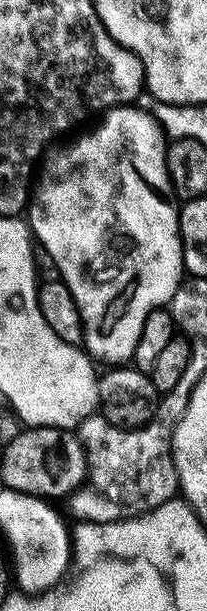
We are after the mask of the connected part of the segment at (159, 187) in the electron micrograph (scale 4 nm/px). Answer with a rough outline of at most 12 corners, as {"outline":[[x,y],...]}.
{"outline":[[133,104],[40,159],[27,221],[83,350],[132,359],[186,277]]}

